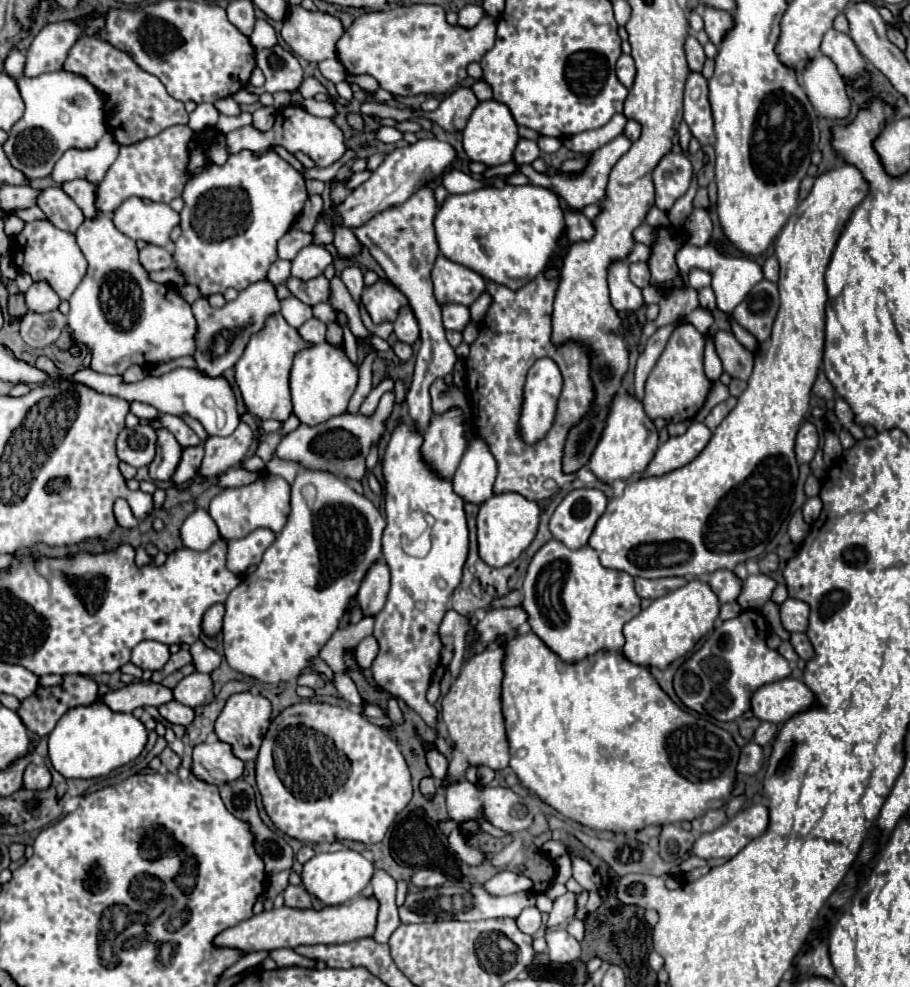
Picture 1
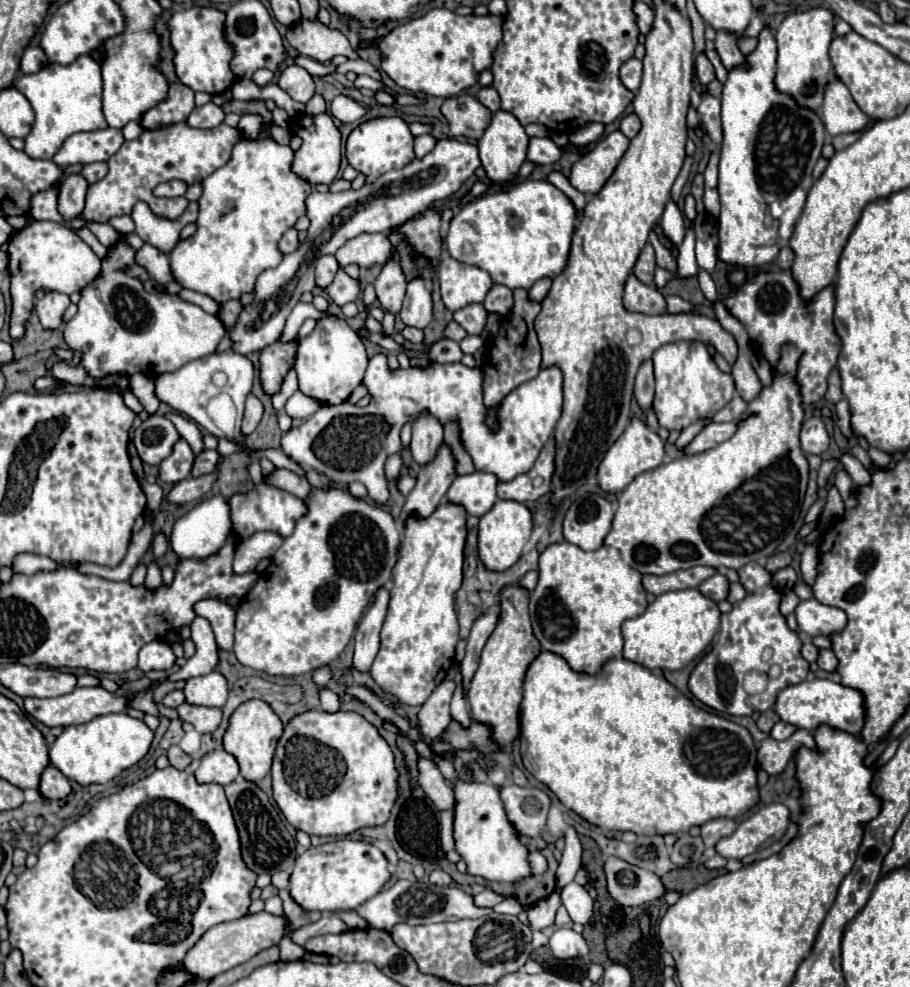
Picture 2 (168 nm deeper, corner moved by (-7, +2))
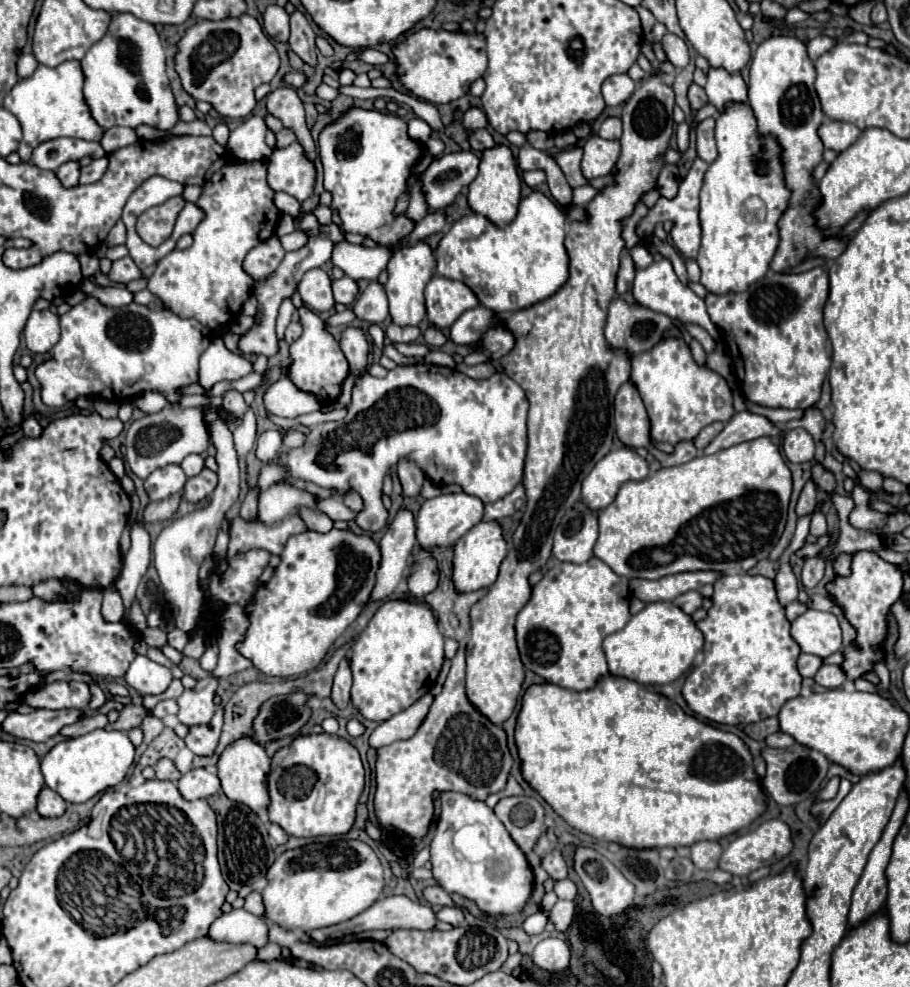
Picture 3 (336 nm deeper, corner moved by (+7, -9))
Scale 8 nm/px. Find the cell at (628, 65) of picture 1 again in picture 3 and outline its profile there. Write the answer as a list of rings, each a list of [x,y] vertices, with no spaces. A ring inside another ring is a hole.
[[[620,73],[620,75],[612,75],[604,81],[602,95],[608,105],[622,105],[632,95],[634,87],[636,87],[636,83],[628,75]]]

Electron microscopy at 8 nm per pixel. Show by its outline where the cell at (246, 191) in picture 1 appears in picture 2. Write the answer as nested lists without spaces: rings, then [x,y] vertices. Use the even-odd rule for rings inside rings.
[[[242,138],[236,148],[232,150],[232,158],[228,164],[218,168],[214,174],[202,180],[204,192],[200,196],[200,214],[196,220],[196,234],[188,240],[180,240],[174,250],[168,254],[170,268],[174,280],[182,288],[196,290],[214,298],[218,304],[228,300],[238,300],[244,292],[254,292],[256,278],[280,264],[282,252],[276,248],[282,234],[294,226],[294,222],[306,214],[306,198],[312,192],[312,186],[298,178],[290,164],[294,152],[290,146],[278,144],[274,140],[246,140]]]

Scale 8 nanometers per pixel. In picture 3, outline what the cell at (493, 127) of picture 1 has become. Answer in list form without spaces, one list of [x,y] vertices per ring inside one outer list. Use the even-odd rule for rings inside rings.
[[[496,143],[490,149],[484,149],[480,155],[480,171],[476,179],[470,183],[468,205],[474,213],[486,215],[492,223],[510,223],[514,219],[514,211],[518,211],[520,199],[520,173],[514,161],[510,147]]]

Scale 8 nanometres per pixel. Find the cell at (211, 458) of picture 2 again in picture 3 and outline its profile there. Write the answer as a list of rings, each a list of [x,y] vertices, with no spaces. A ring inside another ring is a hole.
[[[204,467],[198,475],[194,475],[194,477],[190,477],[186,481],[186,485],[184,485],[184,499],[188,499],[190,503],[198,503],[198,501],[202,501],[204,497],[208,497],[214,491],[216,483],[218,483],[216,473]]]

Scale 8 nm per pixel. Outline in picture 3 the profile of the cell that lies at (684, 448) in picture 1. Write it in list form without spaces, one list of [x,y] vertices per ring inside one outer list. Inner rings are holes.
[[[742,411],[742,413],[736,413],[726,423],[726,427],[706,445],[704,455],[712,455],[712,453],[716,453],[720,449],[726,449],[726,447],[732,447],[732,445],[742,443],[742,441],[756,439],[756,437],[764,437],[764,435],[778,437],[780,431],[766,417]]]

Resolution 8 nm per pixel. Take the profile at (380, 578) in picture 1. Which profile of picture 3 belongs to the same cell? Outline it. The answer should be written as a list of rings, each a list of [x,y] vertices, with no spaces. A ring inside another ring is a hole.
[[[346,657],[338,667],[332,687],[332,701],[336,703],[338,709],[346,709],[346,705],[350,703],[350,689],[352,689],[352,669],[350,669],[350,659]]]

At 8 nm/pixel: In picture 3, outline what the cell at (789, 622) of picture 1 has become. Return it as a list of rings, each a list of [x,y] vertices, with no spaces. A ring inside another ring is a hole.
[[[806,609],[806,613],[792,621],[790,633],[802,653],[828,657],[842,649],[840,623],[832,613]]]

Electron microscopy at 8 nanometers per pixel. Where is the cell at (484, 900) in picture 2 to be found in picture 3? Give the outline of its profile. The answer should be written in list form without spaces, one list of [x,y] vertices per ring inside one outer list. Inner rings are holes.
[[[452,905],[452,907],[444,907],[438,911],[438,919],[440,921],[446,921],[446,923],[452,923],[452,925],[462,925],[464,921],[464,913],[460,907]]]

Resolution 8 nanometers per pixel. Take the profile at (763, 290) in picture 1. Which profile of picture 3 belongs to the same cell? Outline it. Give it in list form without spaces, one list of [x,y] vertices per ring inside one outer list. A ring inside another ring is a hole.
[[[816,267],[800,275],[768,273],[760,281],[752,283],[746,291],[714,295],[708,293],[704,303],[712,323],[722,331],[728,345],[730,357],[734,361],[736,377],[748,401],[766,407],[784,409],[810,409],[820,399],[822,381],[828,375],[832,345],[828,333],[822,325],[822,307],[828,299],[828,271],[826,267]]]

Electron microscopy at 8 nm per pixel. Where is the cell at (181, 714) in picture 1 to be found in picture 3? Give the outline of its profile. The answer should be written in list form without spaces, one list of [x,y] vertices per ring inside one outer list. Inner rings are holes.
[[[218,707],[212,721],[208,725],[192,725],[184,741],[188,749],[194,751],[196,755],[212,755],[218,745],[220,729],[222,729],[222,709]]]

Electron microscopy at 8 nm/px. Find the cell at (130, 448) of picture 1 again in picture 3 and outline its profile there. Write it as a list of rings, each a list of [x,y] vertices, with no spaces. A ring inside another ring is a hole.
[[[178,405],[162,409],[154,415],[146,415],[130,425],[126,431],[126,461],[134,475],[146,479],[154,469],[166,467],[170,463],[180,463],[190,453],[204,453],[210,445],[206,435],[206,425],[202,423],[200,407],[178,409]]]

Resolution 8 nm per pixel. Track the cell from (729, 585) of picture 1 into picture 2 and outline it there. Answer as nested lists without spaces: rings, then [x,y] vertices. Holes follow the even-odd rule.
[[[716,572],[716,574],[710,576],[708,580],[704,580],[698,590],[700,590],[704,596],[708,596],[710,600],[720,602],[720,600],[726,600],[726,596],[728,596],[728,580],[726,580],[724,574]]]

